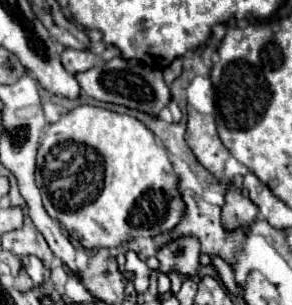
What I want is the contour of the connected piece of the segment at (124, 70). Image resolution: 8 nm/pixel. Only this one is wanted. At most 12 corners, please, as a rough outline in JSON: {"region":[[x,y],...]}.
{"region":[[113,58],[77,74],[99,102],[157,116],[171,100],[161,70]]}

